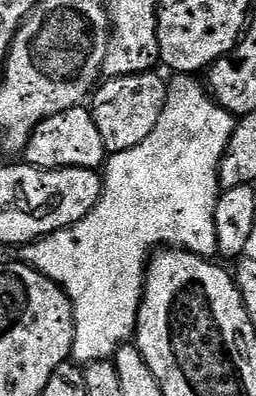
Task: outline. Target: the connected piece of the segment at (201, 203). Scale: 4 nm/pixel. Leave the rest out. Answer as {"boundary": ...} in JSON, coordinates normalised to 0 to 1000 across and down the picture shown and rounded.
{"boundary":[[[684,187],[660,202],[641,285],[609,326],[516,376],[430,391],[406,414],[391,508],[297,568],[133,614],[66,626],[63,644],[113,674],[188,699],[273,755],[289,783],[285,914],[309,922],[395,907],[441,909],[465,876],[527,854],[539,783],[555,768],[555,722],[570,715],[570,667],[605,629],[707,629],[758,644],[852,644],[844,609],[844,518],[859,490],[852,429],[891,356],[922,318],[918,293],[836,258],[816,227],[770,210],[758,189]]]}

